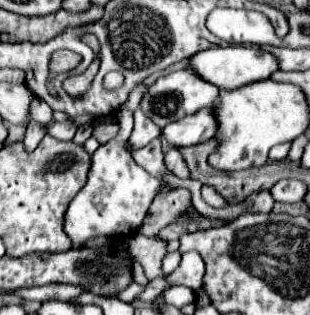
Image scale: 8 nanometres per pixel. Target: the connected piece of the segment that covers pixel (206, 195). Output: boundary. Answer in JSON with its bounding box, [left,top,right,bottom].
[201,186,225,206]

